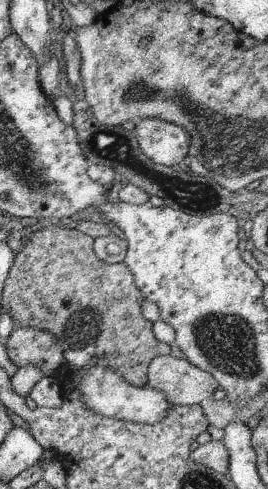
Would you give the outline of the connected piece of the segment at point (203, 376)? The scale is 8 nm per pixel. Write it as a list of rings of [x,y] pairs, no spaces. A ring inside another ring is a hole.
[[[171,355],[154,358],[147,368],[147,384],[151,389],[160,391],[165,399],[173,405],[200,405],[203,400],[212,398],[220,390],[219,382],[205,370],[194,366],[188,359]]]

